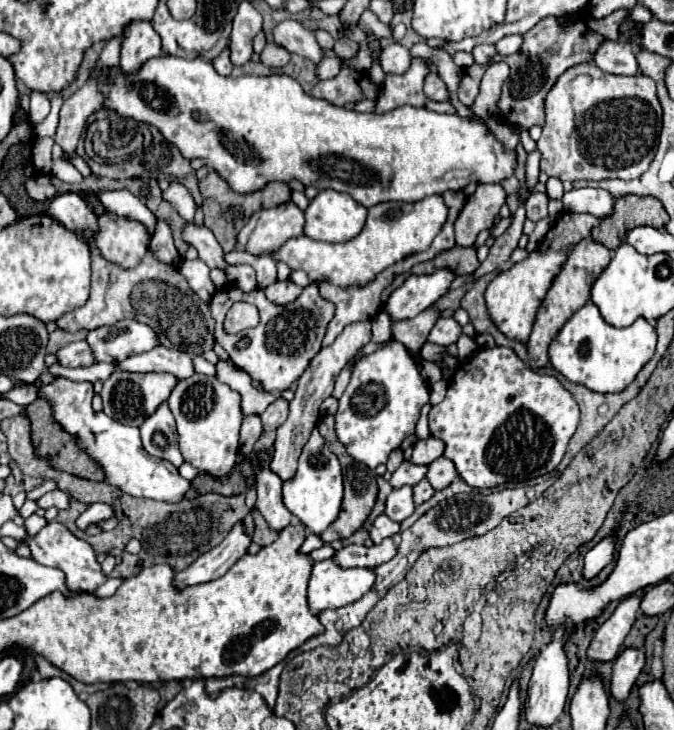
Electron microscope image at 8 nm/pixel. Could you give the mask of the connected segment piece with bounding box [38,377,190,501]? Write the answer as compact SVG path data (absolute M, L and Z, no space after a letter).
M56 377L52 383L38 389L38 397L46 399L52 407L54 421L66 429L76 441L76 445L86 451L86 455L96 461L106 473L106 483L122 489L134 497L148 497L156 501L180 501L190 487L190 481L178 475L178 469L168 461L150 457L142 447L138 427L124 427L122 423L110 419L104 413L92 409L92 383L70 381L66 377Z

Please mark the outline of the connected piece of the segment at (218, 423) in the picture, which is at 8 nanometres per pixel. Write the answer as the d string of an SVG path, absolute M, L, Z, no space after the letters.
M196 373L178 381L168 399L168 405L178 425L180 451L184 459L204 473L224 477L234 467L238 455L238 433L242 425L238 393L220 383L216 377Z

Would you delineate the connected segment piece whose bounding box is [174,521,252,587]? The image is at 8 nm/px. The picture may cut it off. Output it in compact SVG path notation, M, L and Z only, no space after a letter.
M240 521L238 525L234 525L234 529L226 535L226 539L220 545L200 555L188 569L180 571L174 579L174 585L186 587L222 577L240 557L248 553L250 543L252 543L252 535L246 533L244 521Z

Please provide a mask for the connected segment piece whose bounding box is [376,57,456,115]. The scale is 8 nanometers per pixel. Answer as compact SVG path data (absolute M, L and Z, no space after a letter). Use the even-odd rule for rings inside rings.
M416 57L406 73L386 75L386 81L376 99L376 103L378 103L376 111L386 113L386 111L392 111L402 105L412 105L412 107L424 107L424 109L430 109L436 113L450 113L450 115L456 113L452 103L448 103L448 101L438 103L424 95L422 85L424 85L424 79L428 73L430 73L430 63L422 57Z

